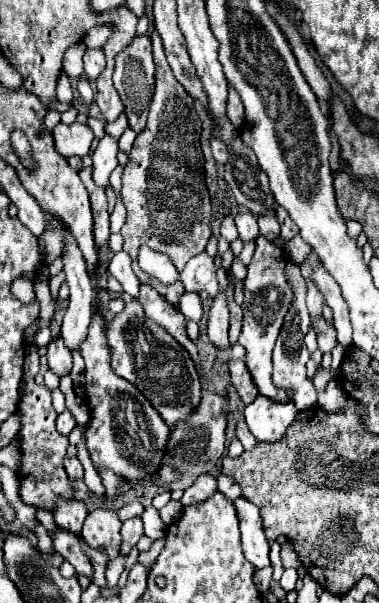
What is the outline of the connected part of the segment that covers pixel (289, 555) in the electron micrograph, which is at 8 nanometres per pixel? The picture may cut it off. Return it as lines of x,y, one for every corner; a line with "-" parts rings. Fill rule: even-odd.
291,543
281,545
281,561
283,561
283,567
301,567
299,555
297,555
297,551
293,549

